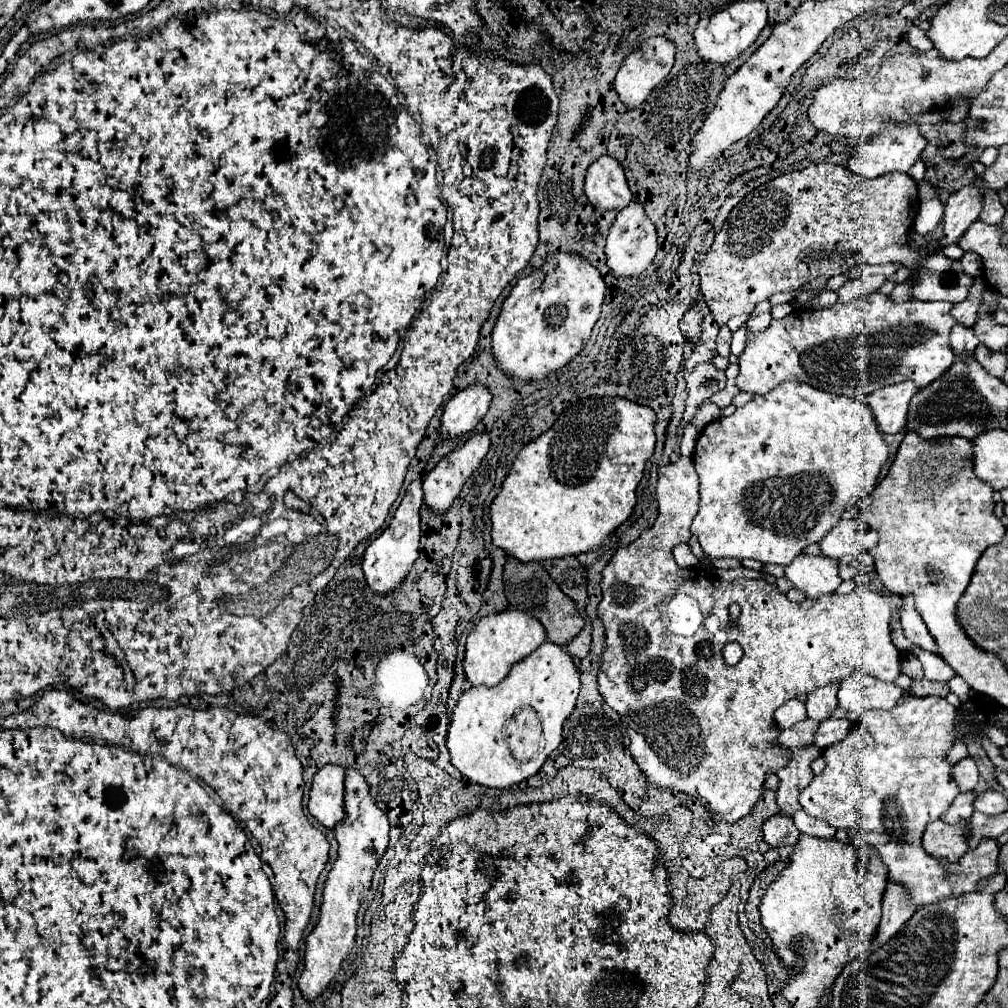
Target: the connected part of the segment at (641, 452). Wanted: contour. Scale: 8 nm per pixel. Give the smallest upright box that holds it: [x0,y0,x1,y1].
[490,397,654,563]

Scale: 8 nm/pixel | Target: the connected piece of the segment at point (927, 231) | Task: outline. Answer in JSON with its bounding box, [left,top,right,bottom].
[916,199,944,235]

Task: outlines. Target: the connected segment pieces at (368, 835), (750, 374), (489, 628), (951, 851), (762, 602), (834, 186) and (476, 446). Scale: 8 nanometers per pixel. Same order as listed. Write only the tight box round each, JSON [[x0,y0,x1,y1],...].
[[298,767,390,1001],[736,293,954,401],[464,609,546,687],[922,821,966,863],[598,457,900,821],[698,163,922,327],[422,431,490,513]]

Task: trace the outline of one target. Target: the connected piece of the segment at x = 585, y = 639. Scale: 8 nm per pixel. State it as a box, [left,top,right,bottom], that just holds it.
[566,629,590,661]

